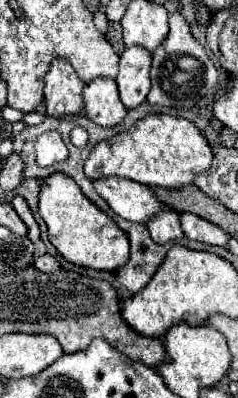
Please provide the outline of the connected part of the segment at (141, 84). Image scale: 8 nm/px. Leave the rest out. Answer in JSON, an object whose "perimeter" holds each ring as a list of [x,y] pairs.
{"perimeter":[[[131,46],[125,48],[119,62],[119,74],[117,74],[117,86],[121,94],[121,102],[127,108],[135,108],[141,102],[145,102],[147,92],[151,88],[149,82],[149,68],[151,68],[151,54],[147,54],[145,48]]]}

